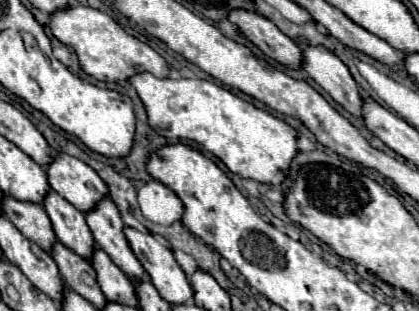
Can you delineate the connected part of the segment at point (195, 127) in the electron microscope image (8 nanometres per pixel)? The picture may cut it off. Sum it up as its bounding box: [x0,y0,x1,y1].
[129,73,297,185]

